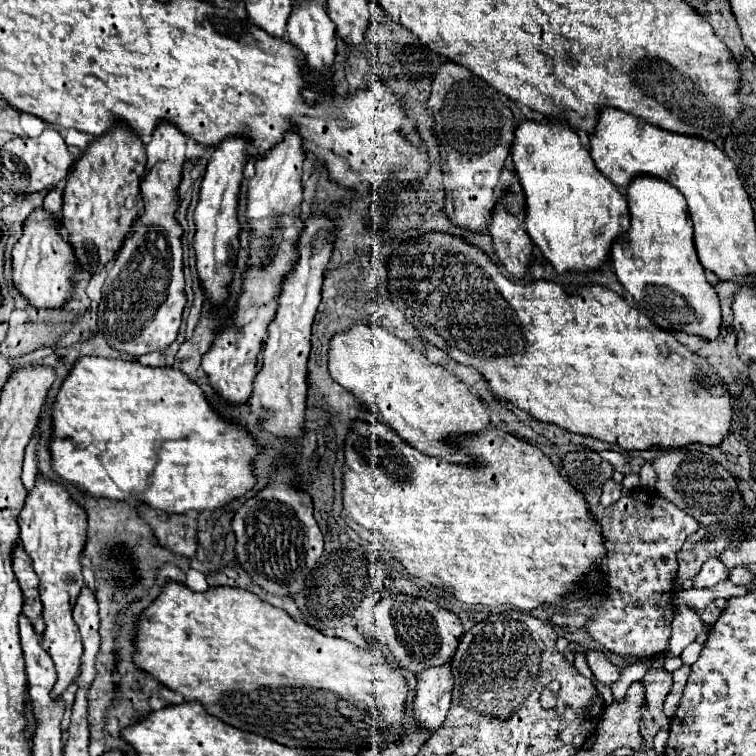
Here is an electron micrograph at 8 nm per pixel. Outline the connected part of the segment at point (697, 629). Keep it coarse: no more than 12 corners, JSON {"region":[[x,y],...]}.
{"region":[[678,606],[668,640],[670,656],[706,632],[700,614],[690,606]]}

